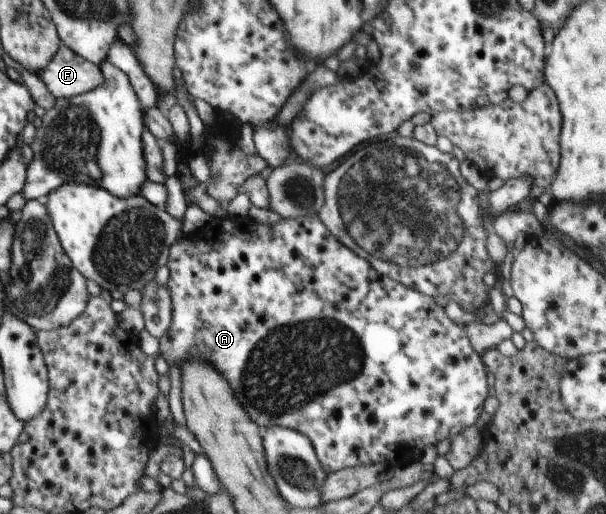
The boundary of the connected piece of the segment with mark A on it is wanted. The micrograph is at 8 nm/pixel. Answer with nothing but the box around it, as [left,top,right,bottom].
[159,215,488,472]

